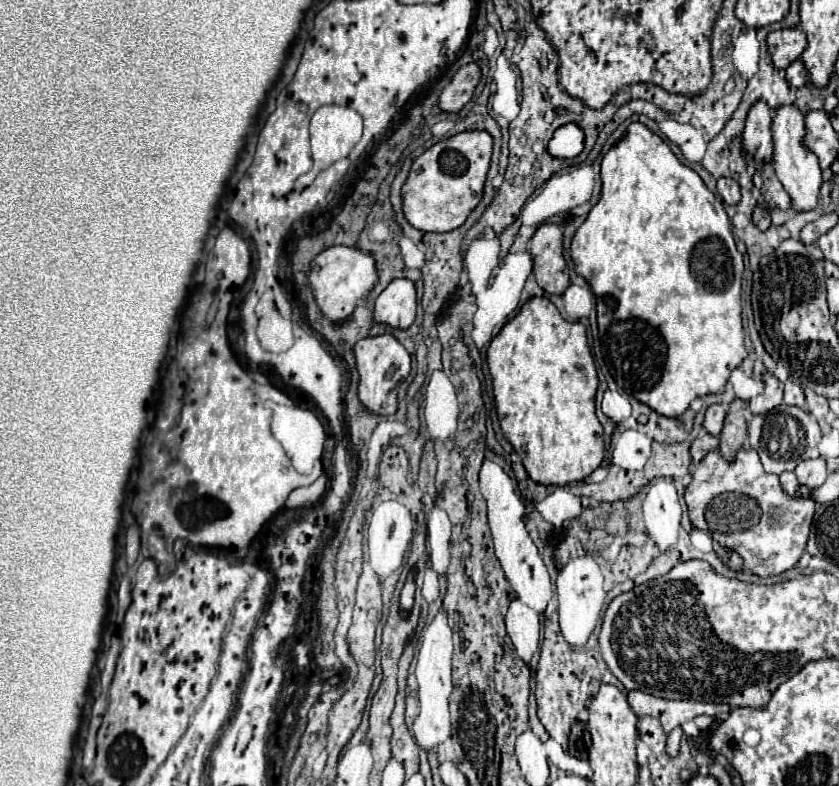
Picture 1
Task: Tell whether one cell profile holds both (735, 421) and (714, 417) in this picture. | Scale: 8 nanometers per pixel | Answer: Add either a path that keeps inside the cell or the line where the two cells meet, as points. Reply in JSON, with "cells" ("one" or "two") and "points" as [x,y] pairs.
{"cells":"two","points":[[718,438],[720,437],[721,431],[724,427],[725,417],[727,416],[728,411],[727,407]]}

